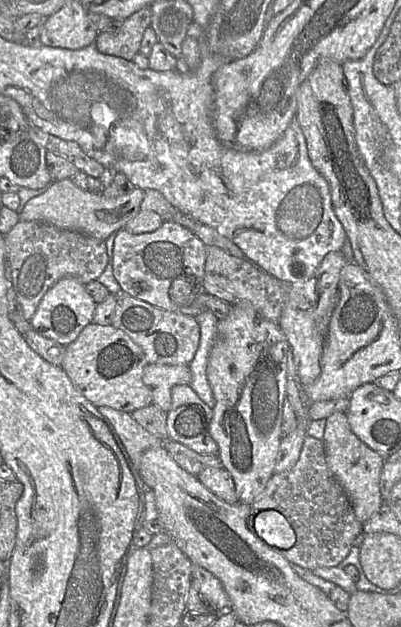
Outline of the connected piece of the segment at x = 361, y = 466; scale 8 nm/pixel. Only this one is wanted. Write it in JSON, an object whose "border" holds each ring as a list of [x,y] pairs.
{"border":[[[334,412],[325,421],[322,441],[328,468],[347,494],[356,518],[365,523],[384,503],[379,481],[385,458],[370,449],[351,431],[345,413]]]}

